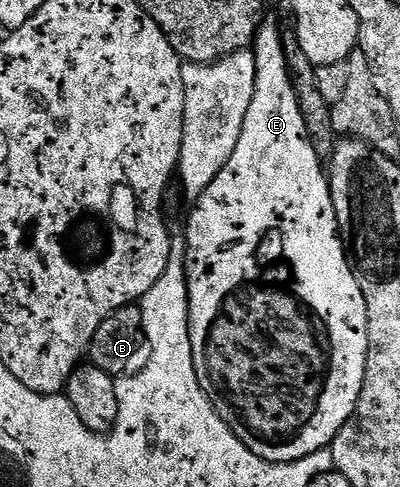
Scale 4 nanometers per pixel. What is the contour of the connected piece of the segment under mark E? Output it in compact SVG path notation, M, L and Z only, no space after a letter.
M264 20L259 26L259 30L255 33L253 42L253 52L256 59L256 89L253 91L253 99L249 104L249 111L246 112L244 126L241 127L241 137L237 142L236 150L230 156L225 167L221 168L220 174L213 179L208 189L194 202L191 218L187 221L187 230L185 236L187 239L187 298L189 299L189 339L193 343L193 367L197 371L197 379L201 383L201 387L205 391L205 395L213 403L213 407L217 411L217 415L221 415L221 419L225 419L225 423L233 431L233 435L237 435L237 439L241 439L241 443L245 443L245 447L249 447L249 451L253 451L253 455L261 455L261 459L272 461L273 463L293 463L297 459L305 459L309 455L313 455L313 451L321 451L328 448L335 436L341 431L341 427L345 427L347 420L355 413L355 408L359 402L361 395L361 387L365 379L365 367L367 366L367 356L369 355L369 335L367 334L367 308L365 307L365 295L361 295L361 287L357 287L357 279L351 270L351 262L347 260L347 250L343 247L343 239L339 236L339 224L337 223L337 211L333 207L333 199L331 198L331 183L328 174L325 172L324 162L319 160L317 151L313 151L313 147L307 138L305 131L305 119L301 119L301 107L297 103L297 95L295 88L291 82L291 72L287 69L287 56L285 55L285 47L283 46L284 30L281 31L273 22Z

